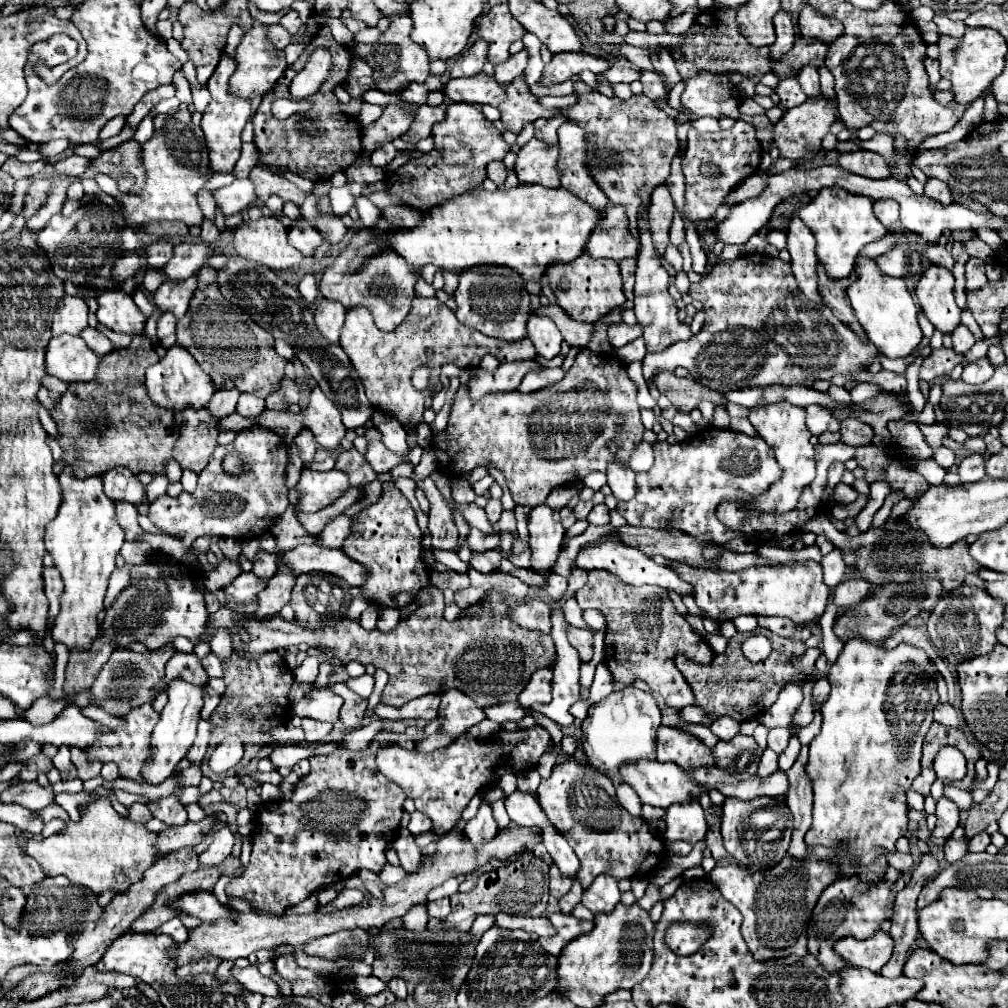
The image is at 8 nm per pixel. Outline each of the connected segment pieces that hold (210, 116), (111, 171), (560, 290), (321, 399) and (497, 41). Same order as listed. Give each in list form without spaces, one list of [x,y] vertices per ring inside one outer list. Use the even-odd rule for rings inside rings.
[[[222,51],[218,67],[206,83],[208,91],[212,93],[212,101],[202,115],[202,131],[204,131],[204,137],[206,137],[206,147],[210,151],[210,163],[212,163],[214,171],[232,171],[234,169],[234,165],[240,157],[240,145],[242,145],[240,133],[242,133],[242,129],[244,129],[244,125],[246,125],[246,121],[250,119],[250,113],[252,113],[250,99],[238,97],[230,91],[228,79],[236,71],[236,67],[238,67],[238,61],[232,55],[228,55],[226,51]]]
[[[124,141],[118,147],[104,151],[98,159],[92,161],[92,169],[86,173],[86,177],[96,173],[106,173],[114,181],[118,181],[124,173],[128,173],[134,177],[132,193],[140,191],[140,187],[144,187],[146,183],[146,173],[142,167],[142,143]]]
[[[588,253],[580,255],[580,259],[572,263],[552,263],[544,273],[544,279],[550,283],[558,305],[572,315],[572,319],[582,323],[596,323],[606,313],[616,307],[622,307],[626,295],[622,291],[622,277],[620,267],[612,259],[594,259]]]
[[[314,387],[312,393],[310,393],[310,405],[308,409],[304,411],[304,427],[308,427],[314,435],[316,435],[316,441],[326,447],[326,449],[336,449],[340,447],[340,441],[346,433],[346,427],[342,425],[342,419],[340,419],[340,409],[322,393],[320,387]]]
[[[500,3],[500,5],[494,5],[488,13],[484,13],[480,17],[478,33],[490,45],[488,61],[492,65],[500,65],[500,63],[508,61],[508,57],[510,57],[508,47],[524,35],[524,27],[520,27],[520,23],[516,23],[508,5]]]

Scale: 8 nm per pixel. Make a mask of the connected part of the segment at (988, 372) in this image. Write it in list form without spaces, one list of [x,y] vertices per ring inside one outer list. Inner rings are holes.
[[[980,359],[974,363],[968,363],[962,371],[962,381],[964,383],[986,383],[994,373],[994,367],[988,363],[988,359]]]

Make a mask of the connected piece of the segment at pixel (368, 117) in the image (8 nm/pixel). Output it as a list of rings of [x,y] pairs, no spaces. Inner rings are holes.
[[[362,99],[362,109],[360,109],[360,115],[358,115],[360,125],[362,125],[362,127],[368,127],[370,123],[378,121],[380,115],[382,115],[382,111],[384,111],[384,109],[382,109],[380,105],[372,105],[372,103],[368,103],[368,101]]]

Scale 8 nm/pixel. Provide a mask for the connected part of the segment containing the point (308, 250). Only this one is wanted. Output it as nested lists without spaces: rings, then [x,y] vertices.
[[[294,225],[290,227],[290,233],[288,233],[288,241],[292,243],[292,247],[296,247],[300,253],[304,253],[306,257],[314,255],[314,251],[322,245],[322,235],[314,229],[314,227],[300,227],[300,225]]]

